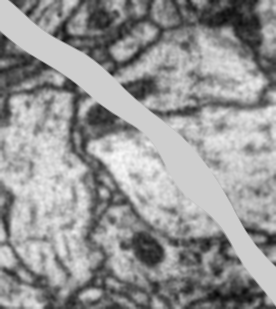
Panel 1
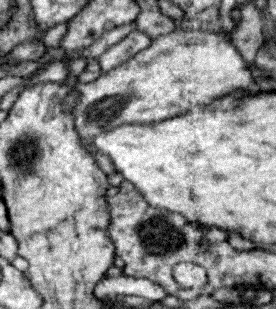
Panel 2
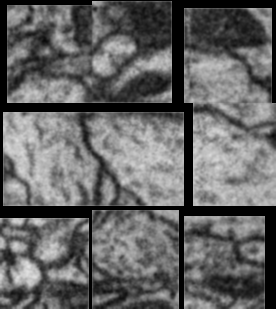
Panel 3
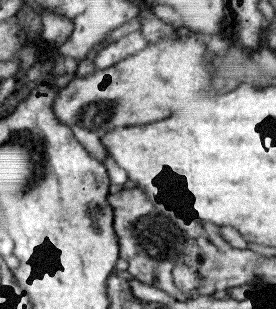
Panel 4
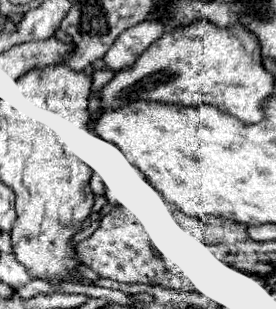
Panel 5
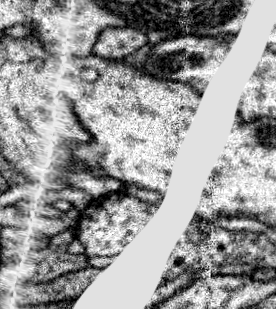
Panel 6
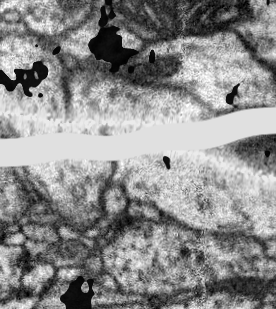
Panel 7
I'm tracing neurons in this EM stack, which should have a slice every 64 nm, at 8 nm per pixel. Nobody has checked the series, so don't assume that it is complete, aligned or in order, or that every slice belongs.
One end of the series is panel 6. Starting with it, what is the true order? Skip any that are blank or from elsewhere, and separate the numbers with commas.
6, 7, 3, 5, 1, 2, 4

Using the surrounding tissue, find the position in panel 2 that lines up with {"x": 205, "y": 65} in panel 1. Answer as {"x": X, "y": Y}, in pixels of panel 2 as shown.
{"x": 199, "y": 70}

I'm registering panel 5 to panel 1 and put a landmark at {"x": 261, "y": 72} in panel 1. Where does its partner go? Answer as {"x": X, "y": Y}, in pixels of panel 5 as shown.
{"x": 259, "y": 73}

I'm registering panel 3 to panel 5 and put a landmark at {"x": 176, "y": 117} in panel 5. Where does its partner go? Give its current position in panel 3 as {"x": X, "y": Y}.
{"x": 167, "y": 135}

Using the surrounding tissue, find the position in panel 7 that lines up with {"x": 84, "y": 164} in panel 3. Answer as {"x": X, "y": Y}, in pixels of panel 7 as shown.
{"x": 93, "y": 169}

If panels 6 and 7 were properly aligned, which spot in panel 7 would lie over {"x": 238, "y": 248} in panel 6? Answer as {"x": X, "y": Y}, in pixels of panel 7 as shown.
{"x": 232, "y": 259}

